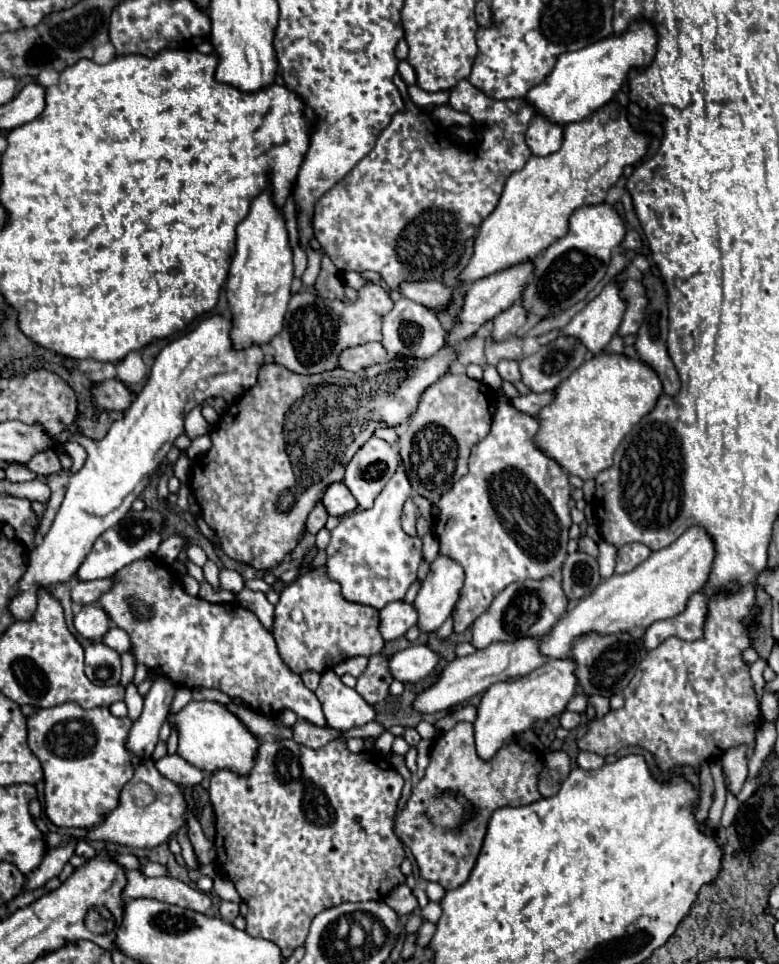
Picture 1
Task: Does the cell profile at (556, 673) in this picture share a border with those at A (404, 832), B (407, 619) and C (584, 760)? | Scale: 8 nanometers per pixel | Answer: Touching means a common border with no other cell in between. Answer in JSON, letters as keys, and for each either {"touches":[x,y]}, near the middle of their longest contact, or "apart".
{"A":{"touches":[476,751]},"B":"apart","C":"apart"}

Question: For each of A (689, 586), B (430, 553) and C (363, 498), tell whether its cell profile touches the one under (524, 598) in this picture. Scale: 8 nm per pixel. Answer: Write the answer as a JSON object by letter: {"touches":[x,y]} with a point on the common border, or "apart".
{"A":{"touches":[555,623]},"B":"apart","C":"apart"}

